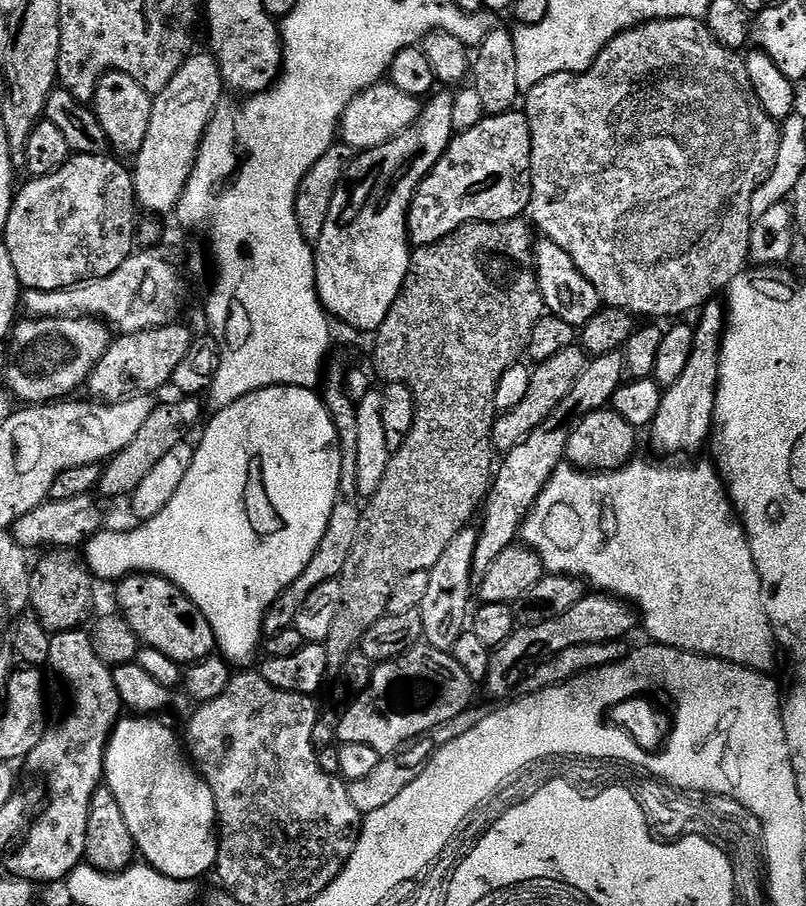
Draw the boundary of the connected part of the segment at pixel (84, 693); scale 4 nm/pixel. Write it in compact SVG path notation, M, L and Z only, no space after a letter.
M77 630L75 632L57 632L50 639L50 650L48 651L48 661L47 667L52 667L52 672L56 675L56 680L60 683L60 688L65 692L68 697L64 700L64 712L65 716L57 722L56 725L49 727L45 731L44 737L38 742L38 746L34 746L34 750L26 757L26 764L29 764L36 772L41 772L42 775L48 779L48 796L46 792L46 803L39 809L38 815L33 819L32 823L29 824L27 832L24 833L22 839L15 845L14 850L9 851L6 857L6 863L8 863L7 875L12 878L19 878L21 880L30 880L33 885L41 886L40 884L52 884L55 880L60 880L60 882L67 881L68 875L75 868L80 867L82 861L84 860L84 846L86 844L86 830L87 830L87 816L88 810L91 805L91 796L96 790L96 788L101 787L104 778L104 750L107 743L108 731L110 728L110 723L104 717L104 704L100 701L100 688L96 685L96 676L105 675L106 668L105 665L101 664L99 660L95 659L92 650L92 638L87 631Z

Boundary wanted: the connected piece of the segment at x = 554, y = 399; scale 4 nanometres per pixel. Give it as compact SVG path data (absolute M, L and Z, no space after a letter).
M573 346L560 351L559 354L554 354L554 358L535 365L532 368L530 388L526 390L526 398L522 398L522 402L518 402L514 410L501 412L495 417L490 439L491 447L497 453L506 454L515 444L522 443L538 426L542 426L542 422L546 422L546 418L552 416L553 410L562 402L562 398L570 394L574 382L578 382L578 378L584 372L585 363L584 349Z

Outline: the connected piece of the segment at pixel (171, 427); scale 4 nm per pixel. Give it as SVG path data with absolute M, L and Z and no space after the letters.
M176 398L173 404L157 403L152 409L150 418L146 418L142 430L134 434L134 439L130 441L130 446L126 446L117 456L111 457L103 465L98 492L104 496L124 496L131 497L133 490L146 478L151 467L163 458L169 450L174 450L174 446L185 443L189 439L188 431L200 420L200 404L196 398Z

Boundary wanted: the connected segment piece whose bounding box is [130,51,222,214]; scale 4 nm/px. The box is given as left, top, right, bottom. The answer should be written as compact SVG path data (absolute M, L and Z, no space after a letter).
M204 51L198 53L197 56L195 56L195 54L189 55L187 59L185 59L184 64L174 74L174 78L170 78L168 80L167 86L163 88L161 92L155 93L154 99L152 101L152 113L150 114L148 129L144 135L144 141L140 144L140 149L134 154L136 165L131 165L130 168L132 173L132 186L134 189L137 205L139 205L143 211L145 208L145 210L148 211L148 214L156 214L152 212L171 213L173 209L175 209L176 205L179 204L180 196L184 192L186 182L192 173L192 167L196 161L196 154L200 151L200 141L204 139L204 131L208 129L208 124L212 120L218 105L221 103L222 97L220 97L220 88L222 89L222 81L220 79L220 69L216 66L216 59L214 59L207 51Z

